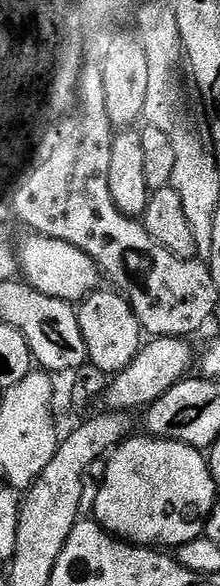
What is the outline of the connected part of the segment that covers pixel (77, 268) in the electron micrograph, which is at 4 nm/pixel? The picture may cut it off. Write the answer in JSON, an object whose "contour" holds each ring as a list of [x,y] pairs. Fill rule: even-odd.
{"contour":[[[30,234],[27,237],[27,240],[16,248],[16,259],[25,283],[40,290],[40,294],[48,294],[52,298],[71,302],[81,302],[93,292],[99,291],[99,270],[92,262],[92,258],[84,254],[84,250],[56,238],[37,234]]]}

